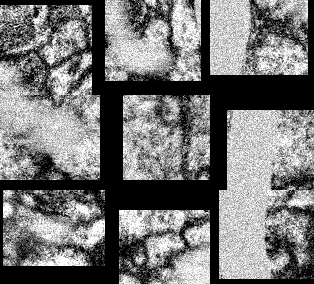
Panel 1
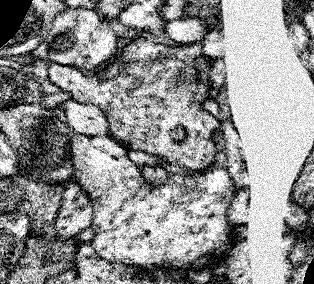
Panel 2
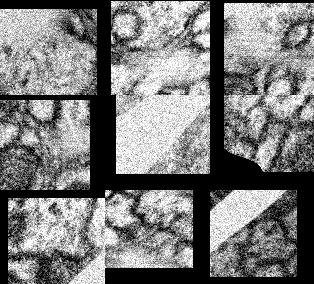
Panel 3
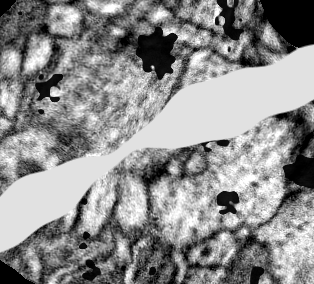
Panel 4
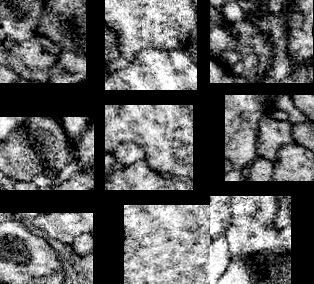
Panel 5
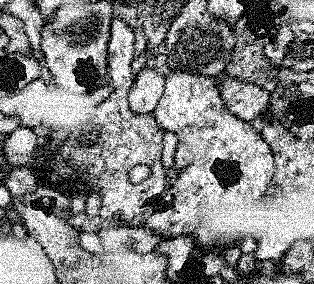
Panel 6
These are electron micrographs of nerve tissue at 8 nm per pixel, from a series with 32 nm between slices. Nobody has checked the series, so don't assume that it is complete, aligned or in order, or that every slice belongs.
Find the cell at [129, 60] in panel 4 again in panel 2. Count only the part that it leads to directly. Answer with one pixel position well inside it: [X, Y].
[160, 85]

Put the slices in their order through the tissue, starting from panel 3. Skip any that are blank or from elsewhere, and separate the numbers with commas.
3, 5, 1, 4, 2, 6

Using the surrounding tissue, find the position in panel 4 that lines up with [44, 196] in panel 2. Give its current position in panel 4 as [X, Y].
[197, 283]

